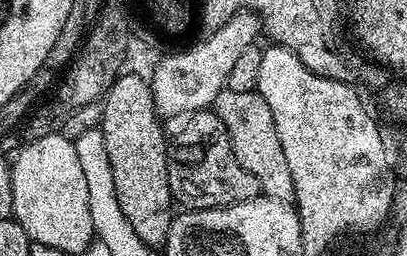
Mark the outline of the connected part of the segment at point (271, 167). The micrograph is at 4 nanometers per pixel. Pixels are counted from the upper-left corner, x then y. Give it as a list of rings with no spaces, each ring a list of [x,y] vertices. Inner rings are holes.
[[[223,88],[220,94],[216,94],[212,105],[212,111],[218,115],[220,122],[224,122],[224,130],[228,130],[228,138],[232,142],[232,154],[236,154],[236,162],[256,178],[262,187],[261,195],[290,204],[294,199],[294,187],[292,186],[292,173],[288,167],[288,157],[284,154],[284,146],[280,146],[280,134],[276,134],[276,121],[272,119],[272,110],[268,102],[255,90],[228,90]]]

